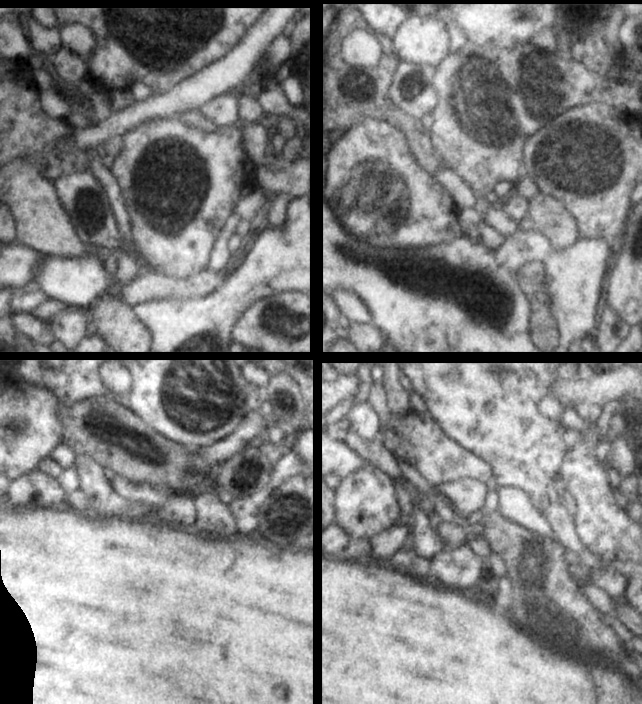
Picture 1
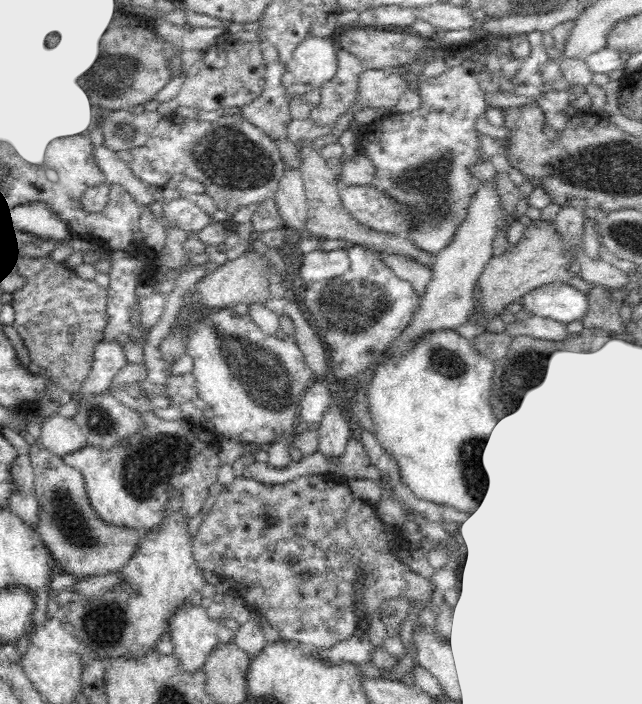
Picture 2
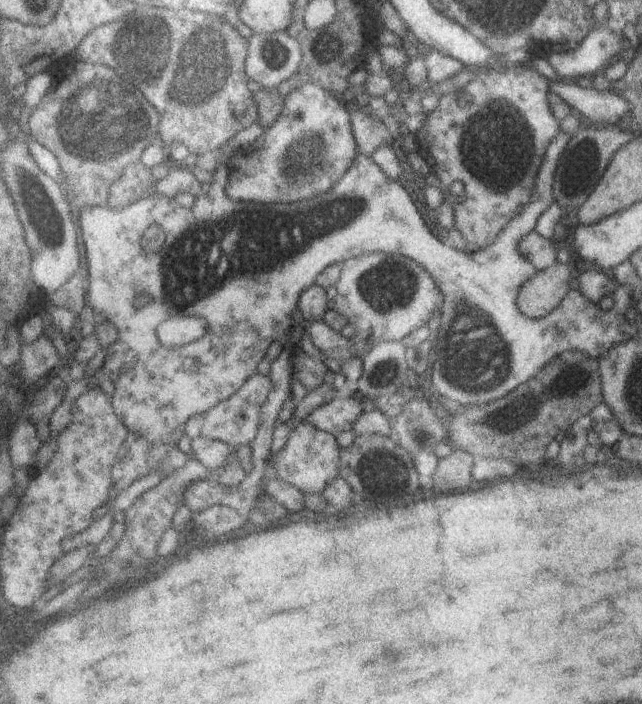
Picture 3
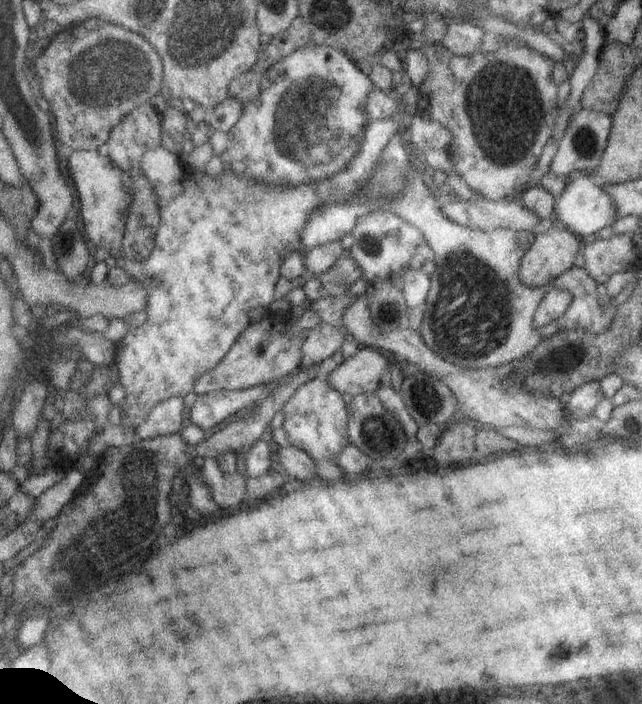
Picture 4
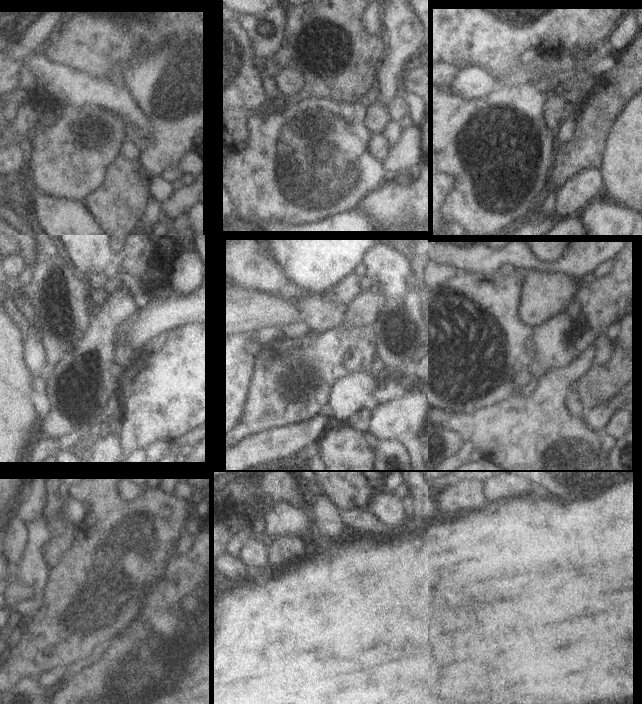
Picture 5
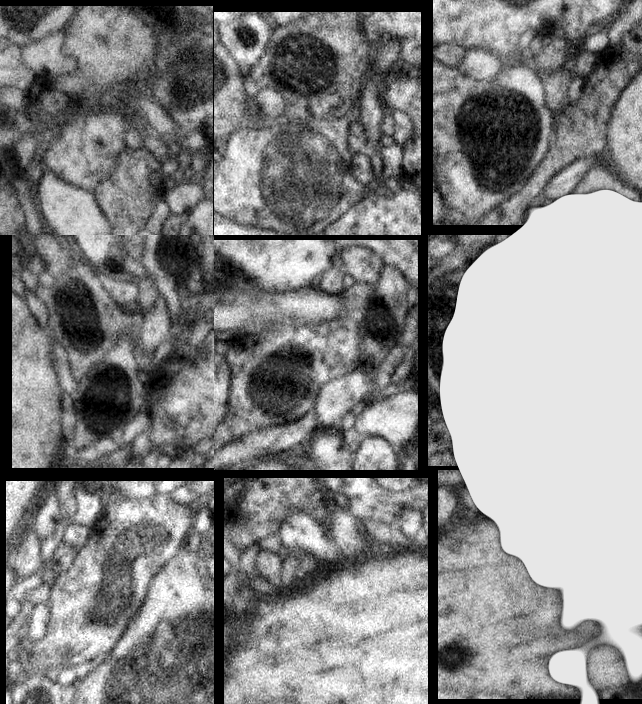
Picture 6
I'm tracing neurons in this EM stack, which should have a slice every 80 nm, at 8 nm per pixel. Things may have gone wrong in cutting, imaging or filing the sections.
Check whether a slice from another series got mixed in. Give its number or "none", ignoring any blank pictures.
2

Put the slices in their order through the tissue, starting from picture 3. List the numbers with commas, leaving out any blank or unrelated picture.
3, 1, 4, 5, 6

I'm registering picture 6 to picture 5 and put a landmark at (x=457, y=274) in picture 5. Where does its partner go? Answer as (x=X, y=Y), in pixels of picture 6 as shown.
(x=457, y=263)

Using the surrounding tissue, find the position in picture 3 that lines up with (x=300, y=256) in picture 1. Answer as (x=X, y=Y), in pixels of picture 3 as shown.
(x=368, y=217)

